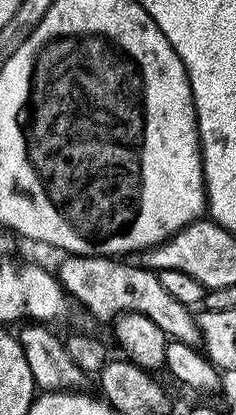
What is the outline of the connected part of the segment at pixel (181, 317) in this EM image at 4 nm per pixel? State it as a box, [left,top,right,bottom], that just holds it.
[56,255,201,347]

